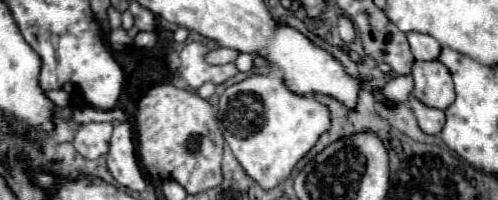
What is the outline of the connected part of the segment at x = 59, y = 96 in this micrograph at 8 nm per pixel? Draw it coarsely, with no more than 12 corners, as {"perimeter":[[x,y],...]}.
{"perimeter":[[63,89],[45,94],[58,107],[70,102],[70,95]]}

